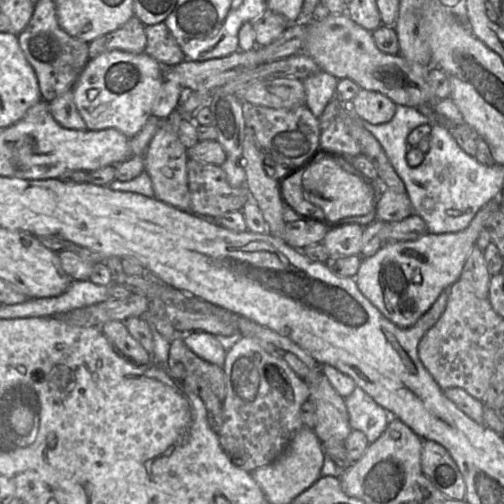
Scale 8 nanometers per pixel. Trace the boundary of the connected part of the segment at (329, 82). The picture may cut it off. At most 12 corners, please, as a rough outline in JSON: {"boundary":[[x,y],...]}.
{"boundary":[[320,71],[302,82],[305,104],[319,118],[338,79]]}

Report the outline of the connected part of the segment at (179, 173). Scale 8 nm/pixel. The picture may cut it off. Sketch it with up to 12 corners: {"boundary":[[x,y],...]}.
{"boundary":[[175,109],[144,153],[154,198],[191,211]]}

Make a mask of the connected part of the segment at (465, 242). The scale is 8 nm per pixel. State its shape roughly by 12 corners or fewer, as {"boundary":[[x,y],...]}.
{"boundary":[[500,206],[466,229],[383,244],[361,260],[360,292],[413,326],[461,278]]}

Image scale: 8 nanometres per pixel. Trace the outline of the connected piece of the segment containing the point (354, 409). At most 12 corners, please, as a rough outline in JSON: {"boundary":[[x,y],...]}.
{"boundary":[[359,386],[345,398],[349,423],[369,443],[396,416]]}

